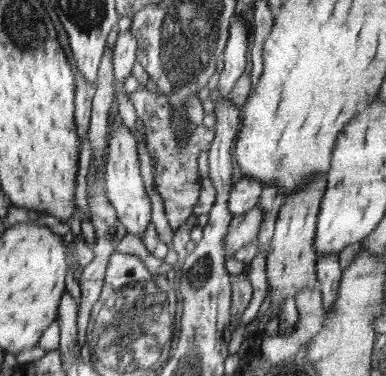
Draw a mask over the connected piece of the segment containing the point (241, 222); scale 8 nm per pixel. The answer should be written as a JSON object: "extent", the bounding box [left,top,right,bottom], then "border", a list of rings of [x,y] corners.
{"extent":[225,206,264,256],"border":[[[260,206],[247,210],[242,215],[234,215],[225,236],[225,256],[250,244],[261,229],[264,211]]]}

